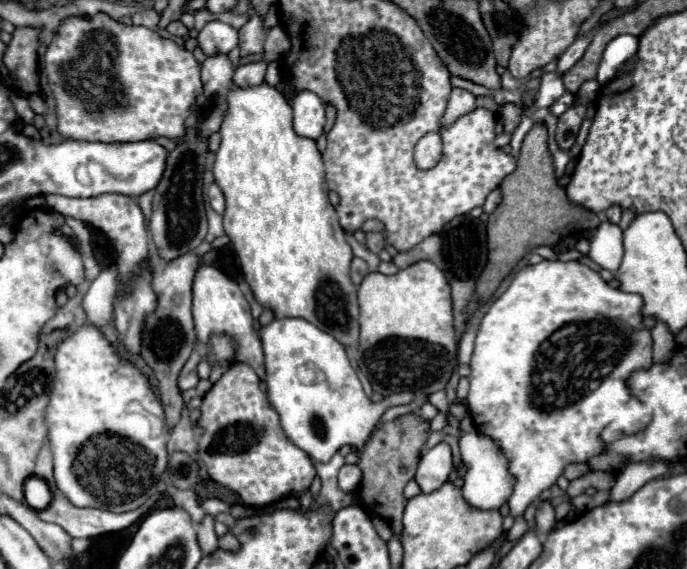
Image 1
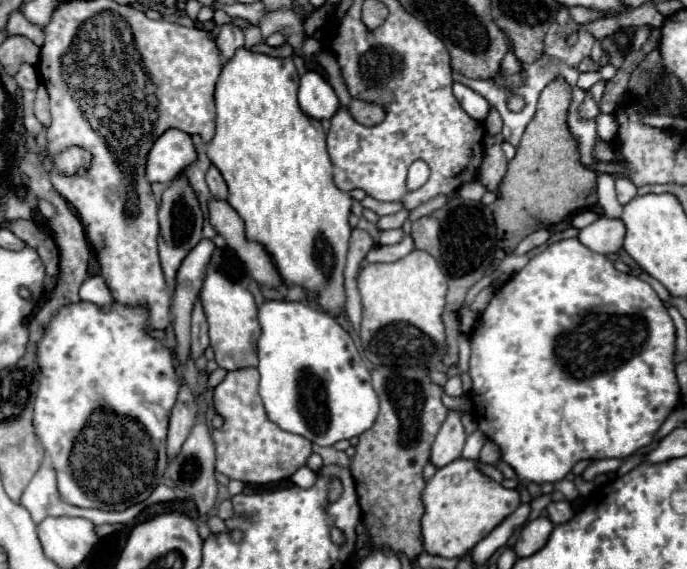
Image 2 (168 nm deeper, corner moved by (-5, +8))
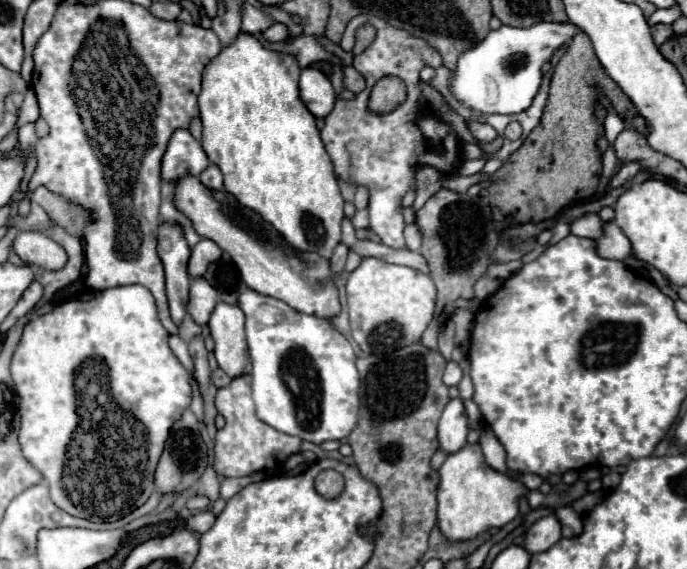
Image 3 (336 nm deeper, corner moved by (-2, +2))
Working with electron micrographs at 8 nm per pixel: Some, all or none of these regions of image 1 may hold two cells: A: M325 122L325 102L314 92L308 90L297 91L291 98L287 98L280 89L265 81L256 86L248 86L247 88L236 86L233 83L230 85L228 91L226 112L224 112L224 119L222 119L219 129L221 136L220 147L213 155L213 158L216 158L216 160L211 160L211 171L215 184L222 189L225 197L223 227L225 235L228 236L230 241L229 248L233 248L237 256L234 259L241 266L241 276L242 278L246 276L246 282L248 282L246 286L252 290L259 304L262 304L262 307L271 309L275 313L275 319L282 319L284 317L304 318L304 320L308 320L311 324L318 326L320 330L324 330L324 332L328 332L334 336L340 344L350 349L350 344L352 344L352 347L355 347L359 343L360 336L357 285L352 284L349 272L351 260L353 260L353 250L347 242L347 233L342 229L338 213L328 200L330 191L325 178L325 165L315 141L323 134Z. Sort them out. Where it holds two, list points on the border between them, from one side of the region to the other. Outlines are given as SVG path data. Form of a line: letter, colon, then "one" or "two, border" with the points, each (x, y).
A: two, border (290, 98), (293, 129), (299, 135), (310, 137), (314, 140)

